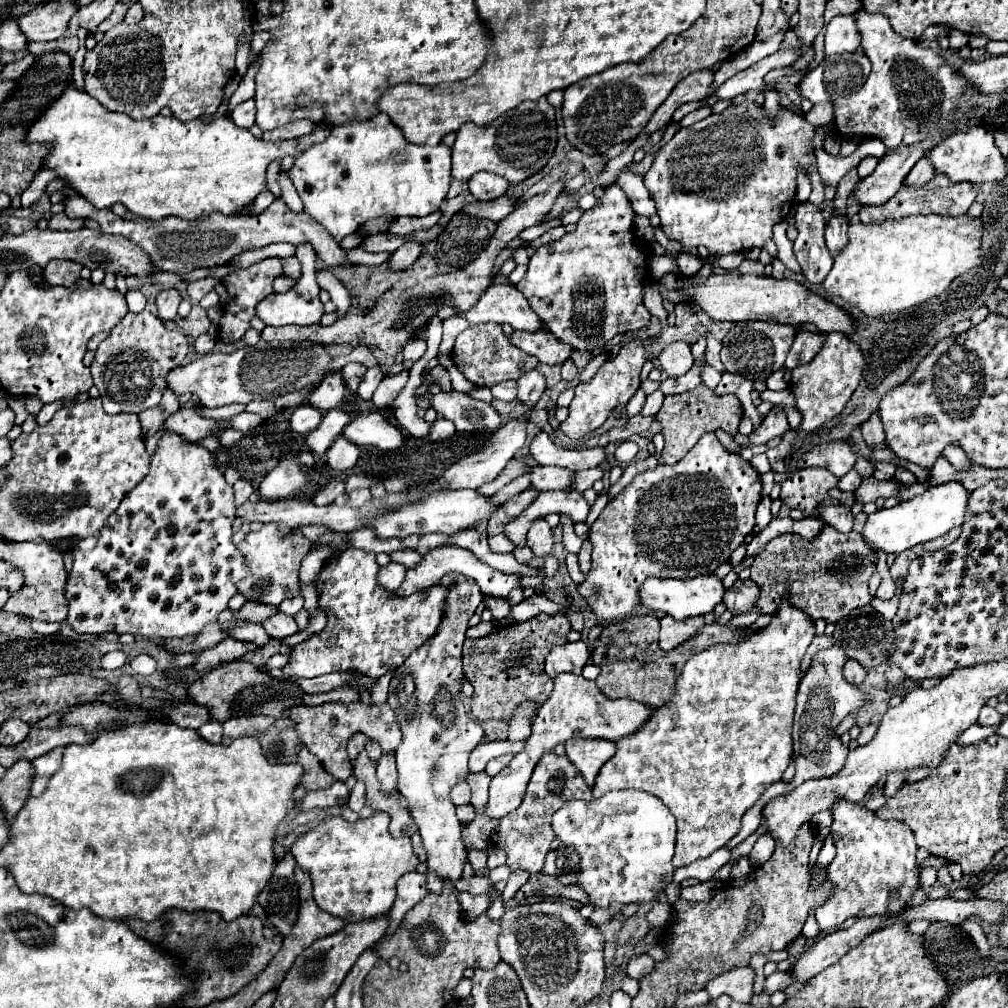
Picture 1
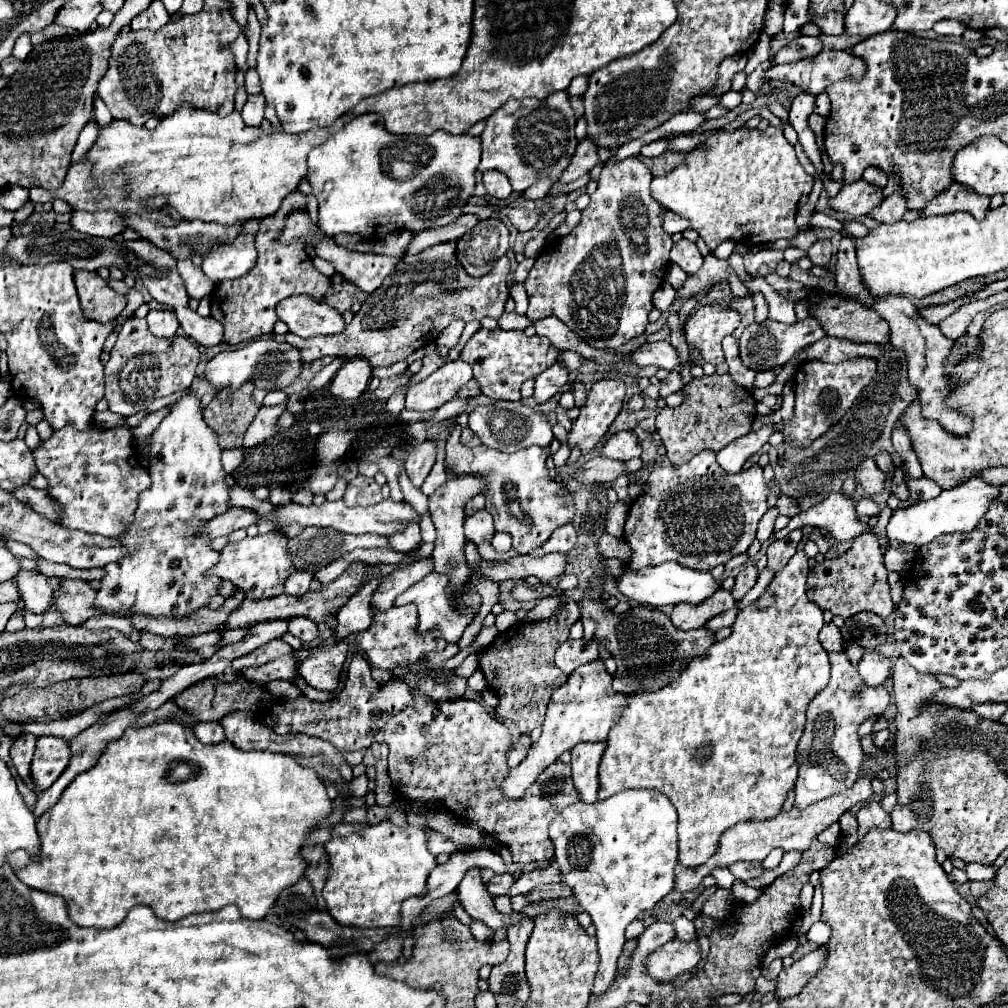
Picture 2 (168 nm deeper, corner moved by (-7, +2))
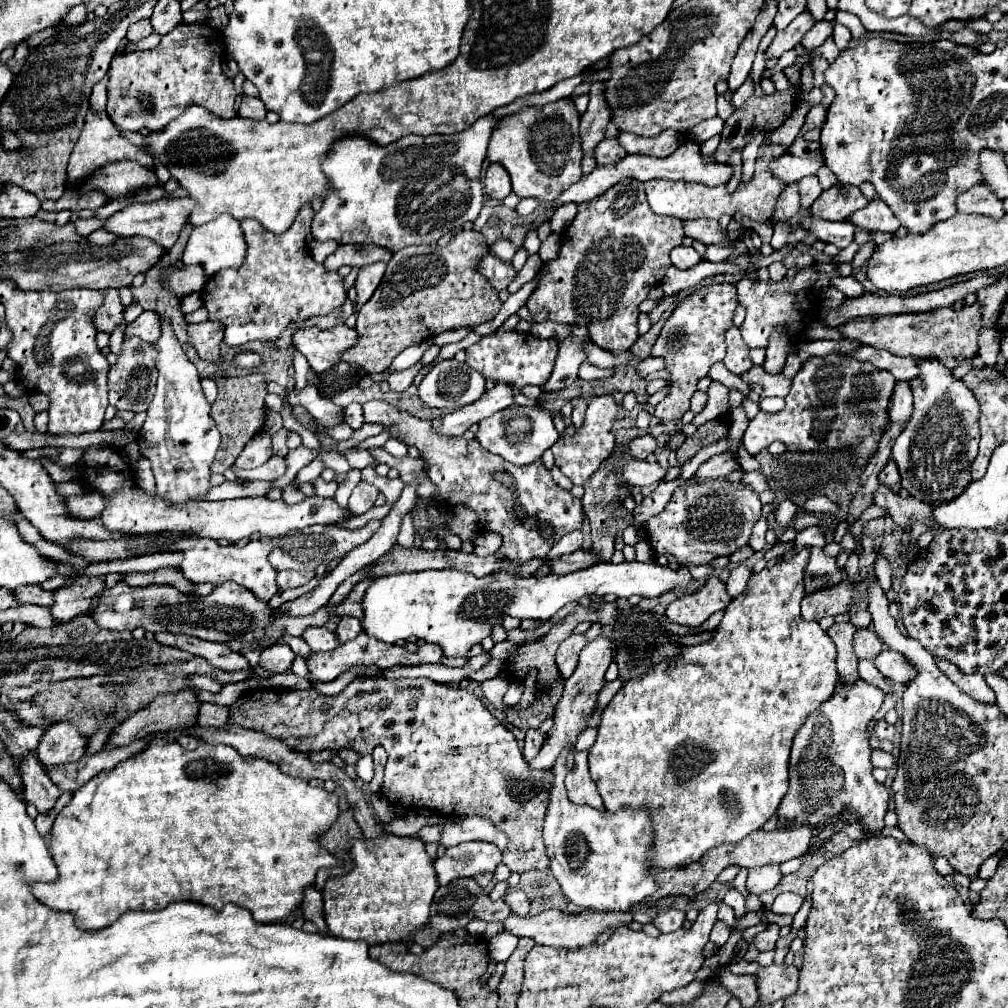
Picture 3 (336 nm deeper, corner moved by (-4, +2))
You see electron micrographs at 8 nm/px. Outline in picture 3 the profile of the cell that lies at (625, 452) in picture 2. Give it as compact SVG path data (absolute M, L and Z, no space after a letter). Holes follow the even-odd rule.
M645 433L645 435L635 437L635 439L629 441L629 455L631 455L633 459L643 461L643 459L647 459L649 453L655 451L655 447L657 447L657 441L655 441L649 433Z

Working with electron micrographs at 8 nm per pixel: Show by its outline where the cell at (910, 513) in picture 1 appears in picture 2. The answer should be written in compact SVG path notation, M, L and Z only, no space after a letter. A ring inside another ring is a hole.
M974 477L964 485L942 491L938 497L928 501L918 501L906 509L894 511L888 523L888 539L896 539L900 543L916 543L924 545L934 541L938 535L956 533L956 531L972 531L976 523L986 515L990 503L1000 495L1000 485L990 485L982 477Z

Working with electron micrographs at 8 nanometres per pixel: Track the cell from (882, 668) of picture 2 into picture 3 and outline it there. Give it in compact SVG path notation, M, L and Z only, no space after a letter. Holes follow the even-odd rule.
M883 649L873 659L873 665L881 671L881 675L887 681L893 681L893 683L907 683L915 677L915 669L907 663L907 659L891 649Z

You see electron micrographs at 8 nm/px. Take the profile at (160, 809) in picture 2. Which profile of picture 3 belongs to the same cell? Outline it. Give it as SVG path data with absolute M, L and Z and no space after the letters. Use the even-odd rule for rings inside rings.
M149 735L145 737L147 749L141 753L135 753L133 757L121 761L111 771L105 771L91 781L87 781L81 789L77 789L71 797L71 801L63 807L63 811L57 815L53 829L49 833L49 853L59 869L59 879L53 883L31 883L31 893L53 911L69 911L75 915L75 925L79 929L103 929L111 925L121 913L129 909L143 909L143 911L155 911L163 909L173 901L193 901L203 903L213 909L221 909L227 903L235 903L239 907L245 907L251 911L253 919L259 923L273 923L279 919L285 919L299 903L301 893L305 887L313 885L315 873L321 867L333 867L339 865L339 861L327 851L317 845L313 837L319 837L323 831L329 829L329 825L335 823L339 809L337 809L337 795L327 793L325 789L309 785L305 779L289 777L281 773L281 769L265 759L255 757L243 757L237 753L237 749L229 745L199 745L195 751L183 749L177 741L161 741L161 735Z

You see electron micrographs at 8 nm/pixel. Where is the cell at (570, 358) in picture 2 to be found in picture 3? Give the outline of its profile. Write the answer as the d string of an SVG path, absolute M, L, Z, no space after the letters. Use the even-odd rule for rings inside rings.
M583 361L581 363L581 369L579 369L579 377L581 379L587 379L587 381L601 379L601 377L609 377L609 375L613 375L613 369L599 369L599 367L593 367L587 361Z

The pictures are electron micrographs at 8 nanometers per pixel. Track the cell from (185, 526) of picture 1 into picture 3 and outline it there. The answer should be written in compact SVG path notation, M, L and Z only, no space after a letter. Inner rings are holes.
M161 319L163 333L155 343L159 349L157 357L157 391L147 409L147 419L137 433L141 455L149 457L155 475L155 495L169 503L183 503L187 499L205 499L211 489L211 463L219 449L219 431L209 411L211 405L205 401L201 391L201 379L195 365L187 359L185 349L175 339L167 319Z

